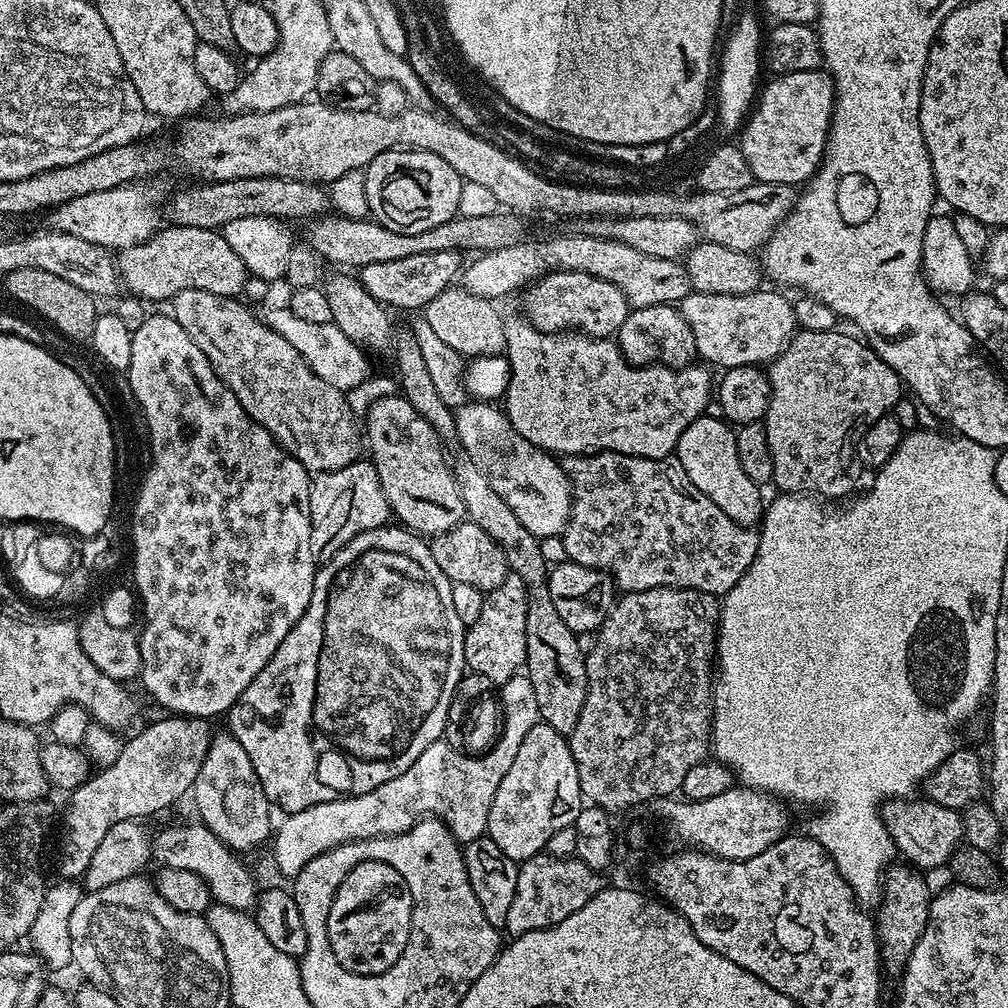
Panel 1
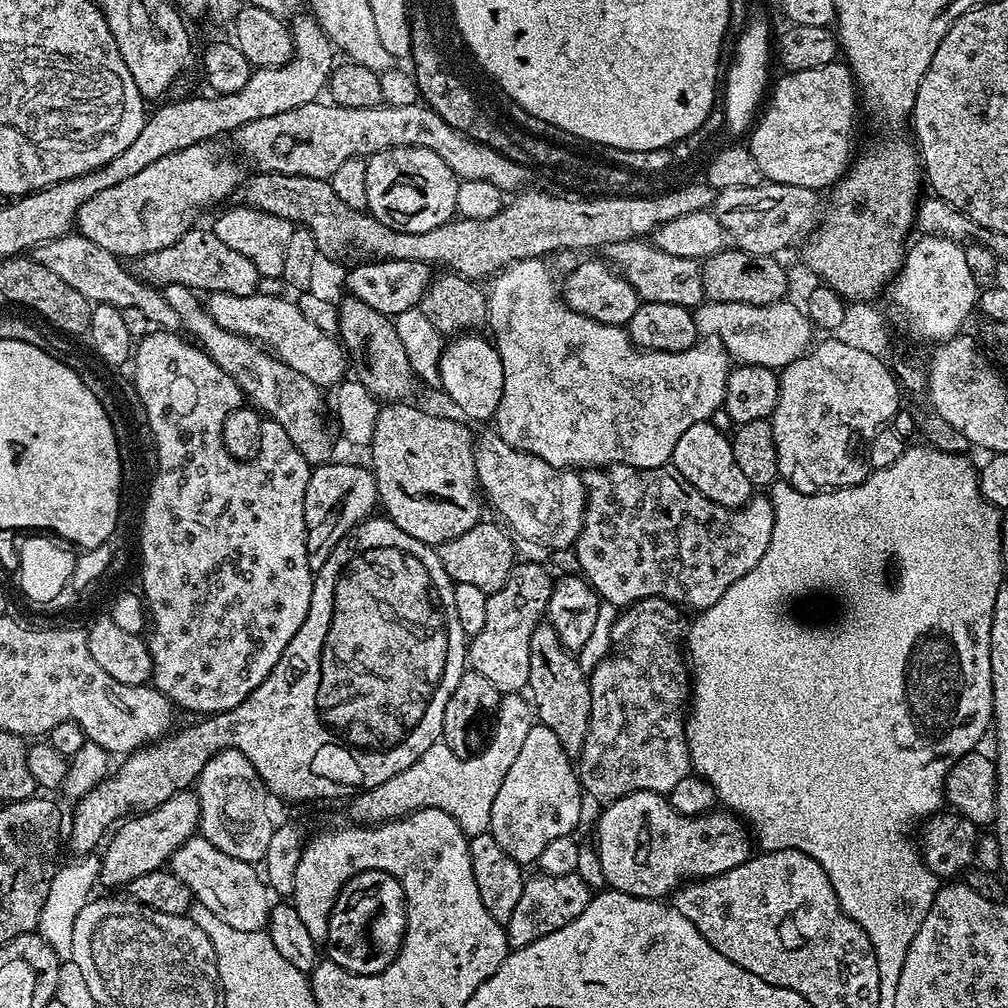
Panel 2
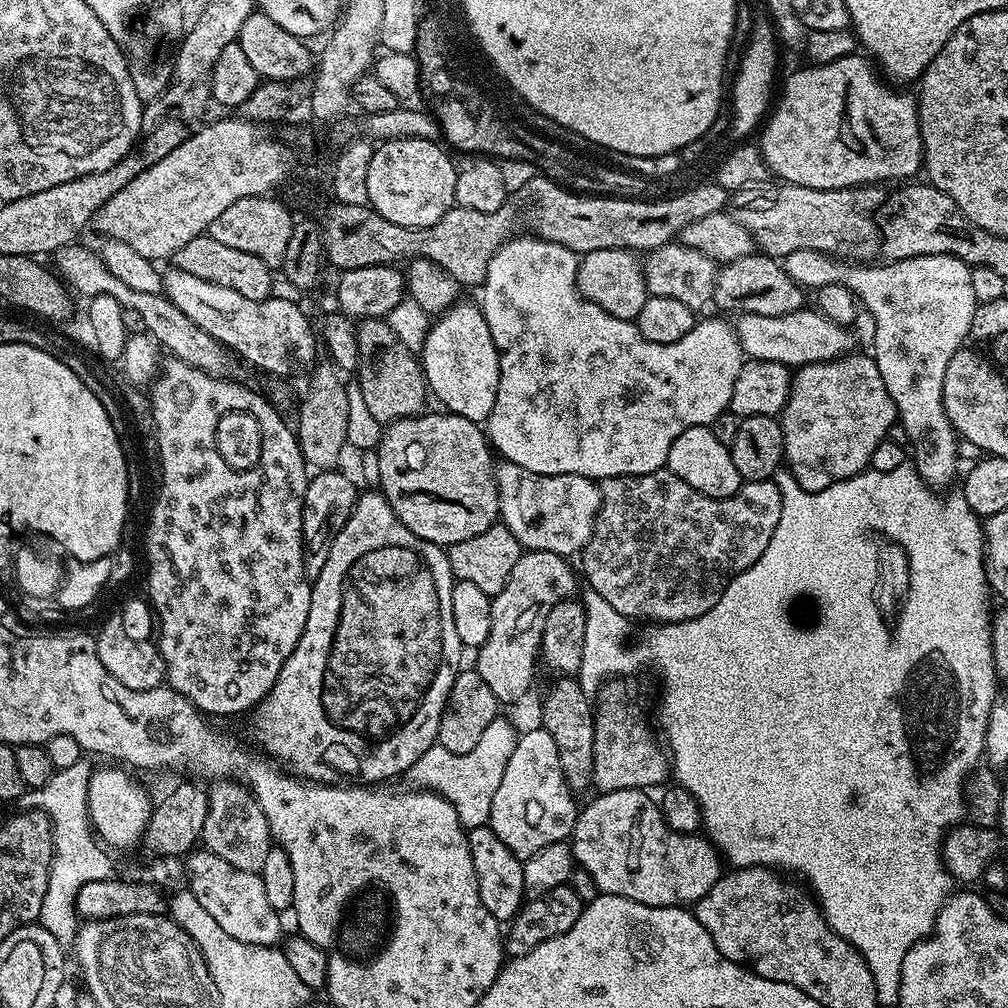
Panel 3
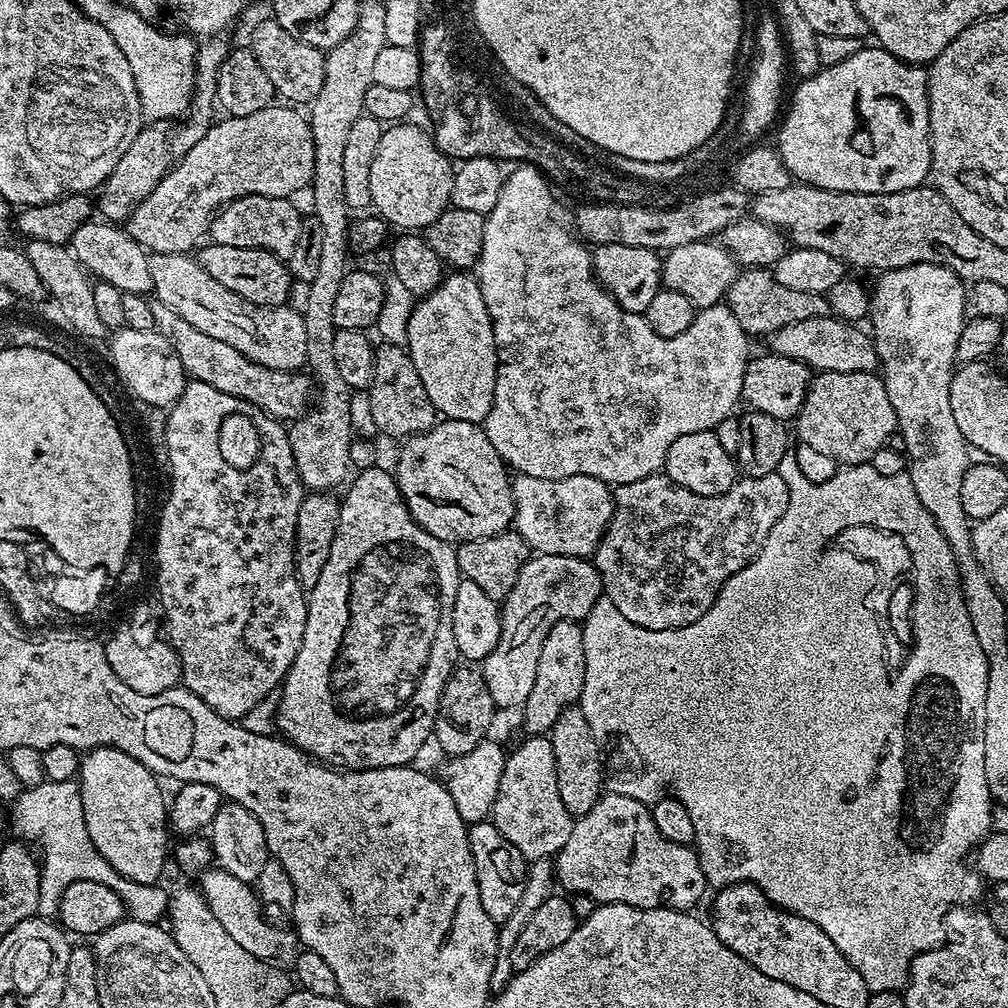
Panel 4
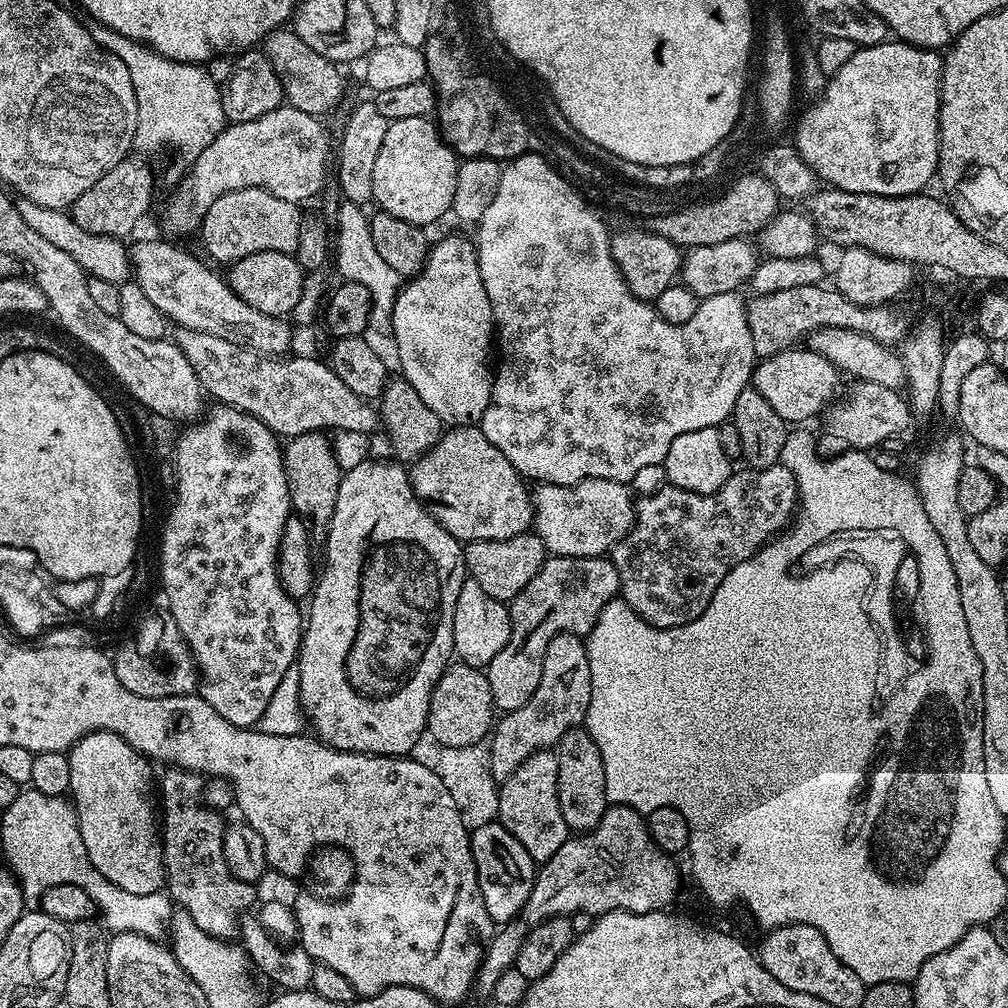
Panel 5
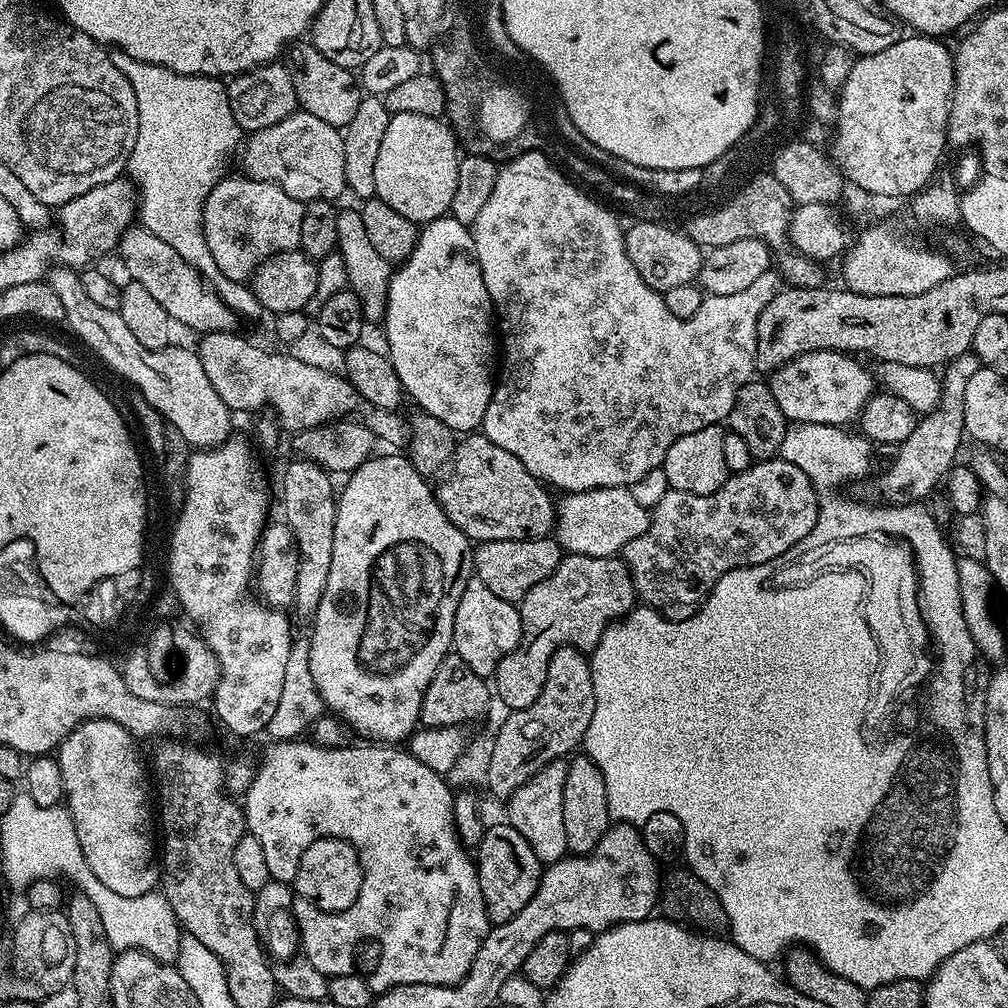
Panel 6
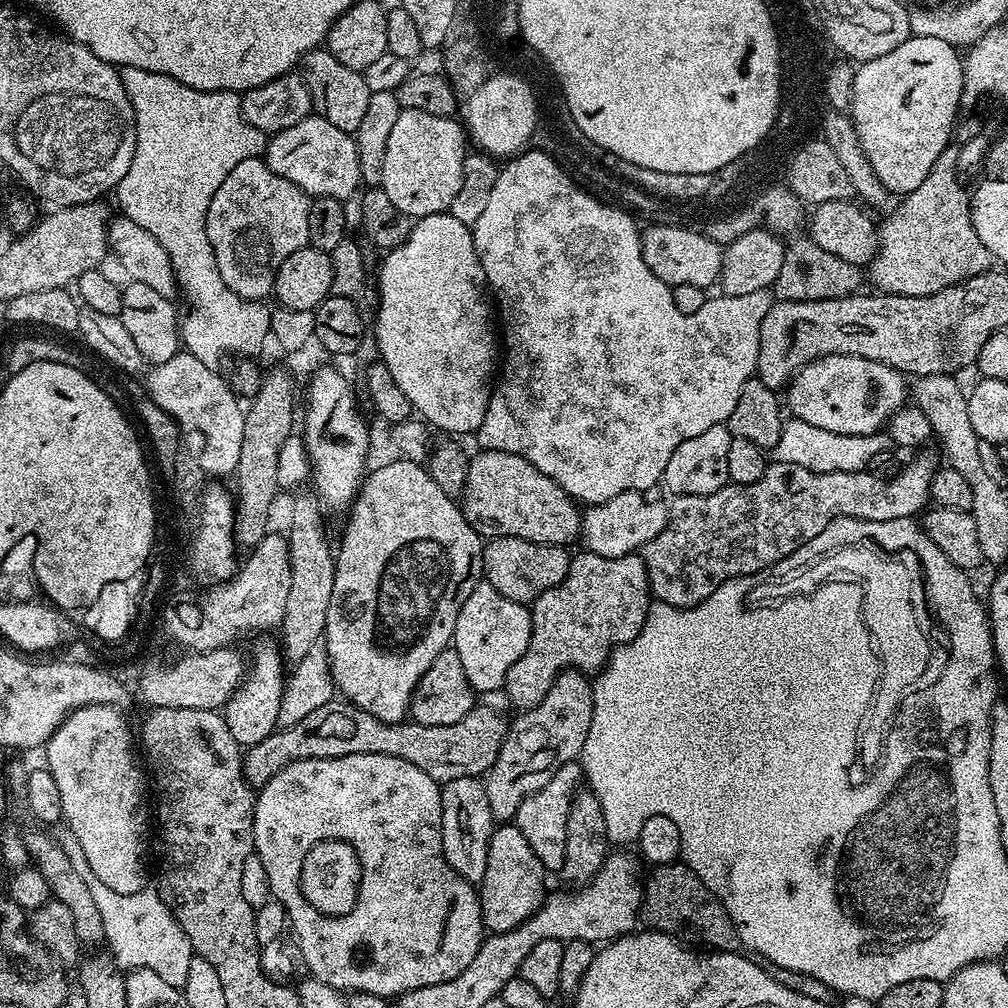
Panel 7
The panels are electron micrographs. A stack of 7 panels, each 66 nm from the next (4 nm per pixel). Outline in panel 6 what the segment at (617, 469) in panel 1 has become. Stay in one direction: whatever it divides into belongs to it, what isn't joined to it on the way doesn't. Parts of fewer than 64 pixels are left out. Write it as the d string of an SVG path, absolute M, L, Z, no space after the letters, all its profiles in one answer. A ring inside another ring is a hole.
M779 458L757 460L741 472L731 473L728 481L714 494L686 494L682 490L665 491L665 496L651 509L648 529L623 550L622 559L630 570L639 603L664 615L665 620L685 620L700 609L718 578L737 568L755 569L772 563L790 546L804 543L820 513L818 489L794 462Z

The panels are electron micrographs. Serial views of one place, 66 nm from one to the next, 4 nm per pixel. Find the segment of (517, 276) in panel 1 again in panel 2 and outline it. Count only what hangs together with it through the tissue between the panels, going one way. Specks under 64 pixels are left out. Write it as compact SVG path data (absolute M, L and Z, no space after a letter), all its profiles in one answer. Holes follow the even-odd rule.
M644 238L608 244L602 250L602 256L626 278L626 282L630 282L630 286L634 286L641 301L670 302L674 306L691 309L705 303L702 274L697 261L666 254L666 250L658 250Z

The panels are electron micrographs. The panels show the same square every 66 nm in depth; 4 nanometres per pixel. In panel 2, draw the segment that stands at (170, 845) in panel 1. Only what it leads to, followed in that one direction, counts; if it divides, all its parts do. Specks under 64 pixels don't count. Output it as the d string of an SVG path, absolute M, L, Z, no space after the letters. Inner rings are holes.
M197 834L178 846L171 858L170 868L178 878L182 878L182 882L186 882L186 886L190 886L195 903L218 914L222 922L229 923L236 930L247 932L267 929L270 889L257 865L242 862L242 858L230 858L230 854L222 854L218 846Z

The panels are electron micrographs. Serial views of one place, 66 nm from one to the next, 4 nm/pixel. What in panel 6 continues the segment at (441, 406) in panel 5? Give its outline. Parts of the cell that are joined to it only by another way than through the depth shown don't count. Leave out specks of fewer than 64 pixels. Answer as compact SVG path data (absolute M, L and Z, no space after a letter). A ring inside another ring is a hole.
M451 215L442 216L438 220L432 220L430 223L423 225L419 229L419 236L414 250L408 256L407 260L399 265L392 273L392 280L389 282L388 301L386 302L385 314L382 321L382 329L384 328L384 336L388 339L388 348L386 347L386 355L392 361L392 368L398 374L400 385L404 388L407 399L416 403L415 407L422 412L428 412L434 418L438 418L438 422L442 422L453 432L457 434L468 434L473 430L479 429L482 424L481 417L464 416L464 368L476 368L476 372L480 375L480 380L484 384L491 385L494 380L494 360L492 364L492 340L494 344L494 309L491 303L484 302L480 308L480 320L464 320L464 316L460 312L456 312L460 300L488 300L488 291L486 290L486 282L482 278L482 270L480 263L476 257L476 247L474 246L474 238L470 231L469 225L458 222Z

